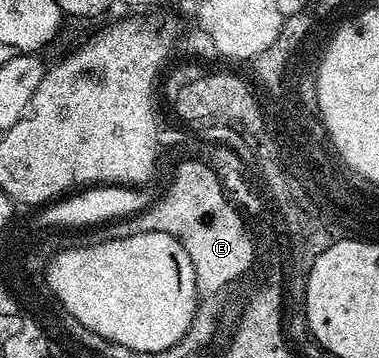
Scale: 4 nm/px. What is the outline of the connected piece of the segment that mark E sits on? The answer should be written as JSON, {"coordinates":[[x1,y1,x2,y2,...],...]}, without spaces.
{"coordinates":[[195,163,181,167,175,187,168,198,151,210,93,226,87,232,89,244,102,241,118,241,126,237,138,237,138,233,166,233,174,237,186,249,194,265,194,273,200,271,200,279,212,279,212,291,248,265,253,246,245,239,248,224,233,200,220,194,212,173]]}

